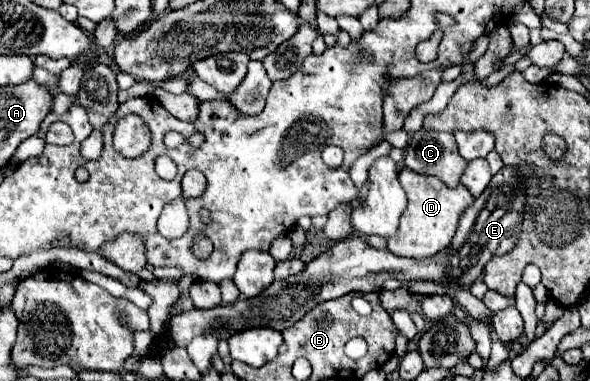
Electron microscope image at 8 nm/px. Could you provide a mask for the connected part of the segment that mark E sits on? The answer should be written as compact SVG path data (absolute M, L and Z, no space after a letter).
M501 168L489 182L487 190L467 208L459 220L457 234L447 250L431 258L399 258L389 250L375 250L367 246L357 236L345 238L337 242L327 252L319 254L311 260L301 274L295 278L275 280L269 288L253 298L239 298L233 304L223 304L209 310L189 310L173 316L169 320L171 334L177 346L187 346L195 336L213 334L219 340L229 340L233 334L249 330L249 328L273 328L285 330L299 322L309 310L317 304L339 298L349 292L379 292L381 284L387 278L397 280L435 280L447 286L469 286L481 278L483 266L499 254L505 254L515 244L515 234L519 232L519 218L523 214L523 186L519 186L519 178L515 178L515 170Z

